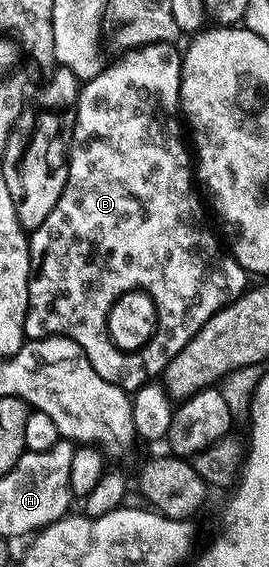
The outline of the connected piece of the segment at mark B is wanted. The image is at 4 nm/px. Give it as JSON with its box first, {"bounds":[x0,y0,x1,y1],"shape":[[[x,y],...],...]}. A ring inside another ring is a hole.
{"bounds":[24,42,249,392],"shape":[[[154,42],[149,46],[139,47],[136,50],[124,53],[123,58],[113,66],[104,65],[100,74],[95,79],[89,79],[82,83],[79,92],[79,107],[75,113],[75,127],[71,137],[71,153],[69,154],[69,172],[65,180],[65,188],[61,192],[61,200],[57,200],[57,208],[45,216],[45,224],[30,231],[31,243],[31,279],[29,280],[29,306],[25,316],[24,335],[28,339],[33,338],[72,338],[74,342],[89,356],[93,368],[97,368],[97,376],[109,380],[109,384],[117,384],[122,390],[134,392],[142,388],[147,382],[158,379],[163,369],[171,363],[173,356],[201,332],[201,328],[221,308],[235,298],[240,298],[243,291],[248,289],[249,275],[241,268],[239,261],[226,249],[219,247],[211,226],[207,223],[207,214],[199,203],[200,191],[197,189],[196,179],[193,177],[193,158],[183,147],[179,139],[179,130],[175,126],[166,126],[163,122],[171,122],[181,114],[179,105],[179,85],[181,84],[181,68],[183,67],[183,55],[180,47],[175,42]],[[131,290],[140,290],[148,294],[155,302],[158,322],[151,339],[143,347],[134,352],[128,352],[115,346],[107,331],[107,318],[116,300]]]}

